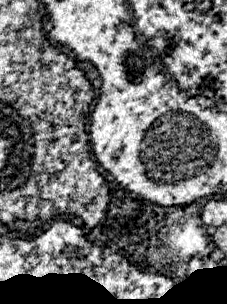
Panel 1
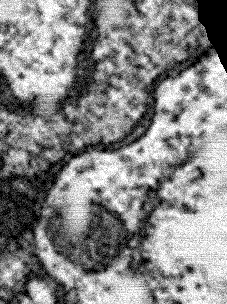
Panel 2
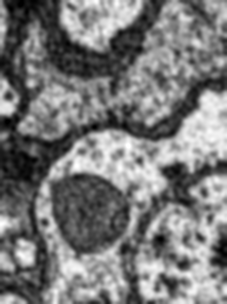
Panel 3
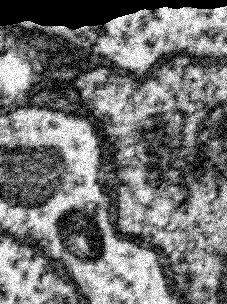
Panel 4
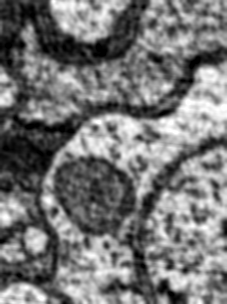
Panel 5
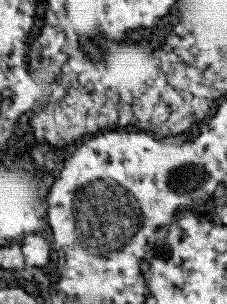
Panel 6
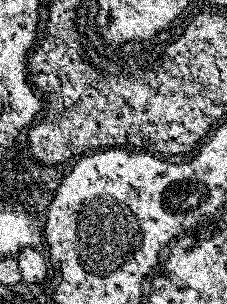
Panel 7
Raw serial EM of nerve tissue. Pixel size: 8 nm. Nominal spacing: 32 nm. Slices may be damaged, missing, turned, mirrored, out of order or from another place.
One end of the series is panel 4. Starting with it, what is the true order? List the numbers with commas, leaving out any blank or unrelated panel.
4, 7, 6, 1, 3, 5, 2

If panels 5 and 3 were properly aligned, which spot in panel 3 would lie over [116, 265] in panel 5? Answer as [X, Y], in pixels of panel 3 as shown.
[104, 282]

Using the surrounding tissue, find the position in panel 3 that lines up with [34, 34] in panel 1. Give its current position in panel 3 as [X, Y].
[207, 72]

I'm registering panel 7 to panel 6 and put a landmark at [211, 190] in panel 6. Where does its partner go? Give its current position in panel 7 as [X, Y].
[209, 208]

